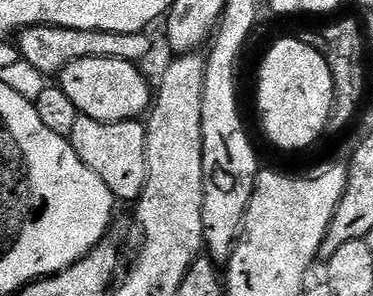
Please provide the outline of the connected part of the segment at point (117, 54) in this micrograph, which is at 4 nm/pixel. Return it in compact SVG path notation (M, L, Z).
M32 26L29 30L19 31L19 57L28 61L45 76L59 76L66 64L74 64L74 60L87 58L121 58L127 62L143 63L143 58L152 50L152 42L147 33L123 34L122 32L102 32L101 30L83 30L82 28L62 28L61 26Z

